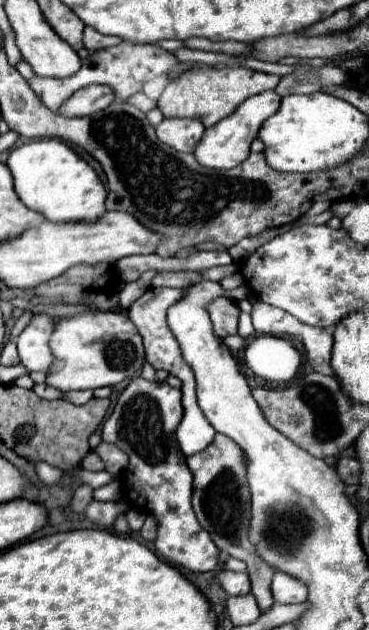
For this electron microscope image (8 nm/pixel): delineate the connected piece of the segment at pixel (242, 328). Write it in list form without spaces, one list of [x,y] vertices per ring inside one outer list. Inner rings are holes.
[[[242,313],[242,315],[240,315],[240,323],[238,323],[238,335],[240,335],[242,339],[250,339],[254,333],[256,333],[256,331],[254,331],[254,327],[252,327],[252,317],[246,315],[246,313]]]

